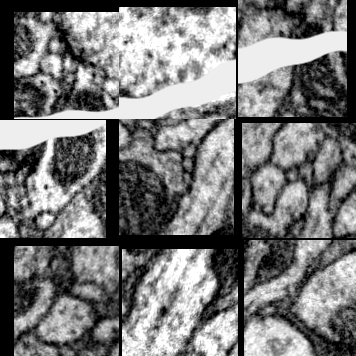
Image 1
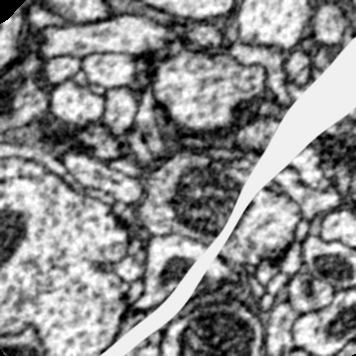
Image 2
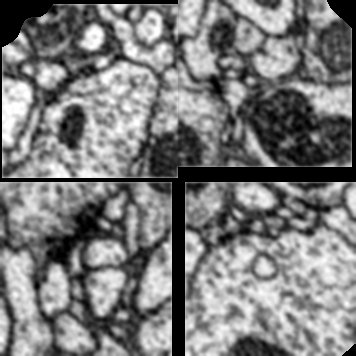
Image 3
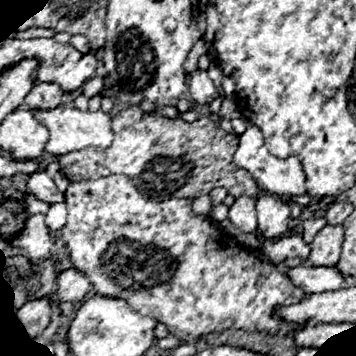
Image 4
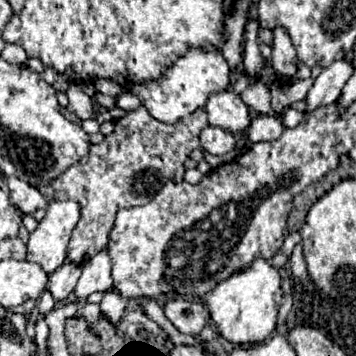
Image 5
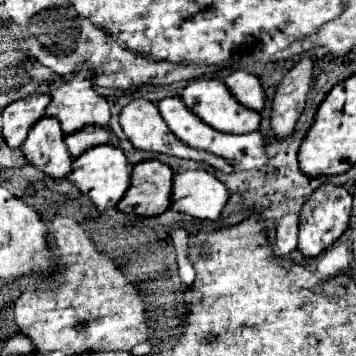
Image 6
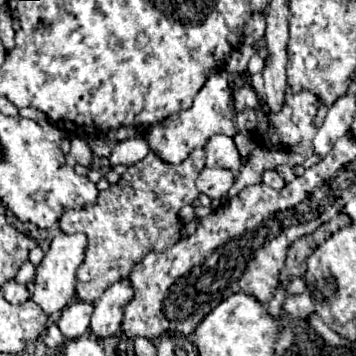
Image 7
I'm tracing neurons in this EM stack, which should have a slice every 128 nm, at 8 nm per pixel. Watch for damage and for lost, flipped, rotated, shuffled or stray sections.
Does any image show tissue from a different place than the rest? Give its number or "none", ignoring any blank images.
6

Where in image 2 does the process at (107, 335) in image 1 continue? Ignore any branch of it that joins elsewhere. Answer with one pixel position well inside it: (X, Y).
(262, 133)

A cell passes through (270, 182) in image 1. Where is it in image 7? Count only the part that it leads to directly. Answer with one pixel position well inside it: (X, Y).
(215, 182)

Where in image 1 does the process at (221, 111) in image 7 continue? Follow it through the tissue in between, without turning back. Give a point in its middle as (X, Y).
(172, 137)

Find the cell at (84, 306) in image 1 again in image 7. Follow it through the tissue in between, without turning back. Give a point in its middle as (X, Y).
(7, 328)

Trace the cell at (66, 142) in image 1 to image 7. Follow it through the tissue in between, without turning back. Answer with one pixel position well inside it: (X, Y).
(80, 150)

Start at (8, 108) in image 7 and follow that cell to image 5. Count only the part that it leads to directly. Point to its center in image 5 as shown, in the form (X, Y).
(14, 54)

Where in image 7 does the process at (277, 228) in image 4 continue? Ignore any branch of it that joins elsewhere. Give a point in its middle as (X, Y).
(223, 154)

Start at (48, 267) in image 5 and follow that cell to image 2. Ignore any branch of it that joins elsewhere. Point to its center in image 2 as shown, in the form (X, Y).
(336, 262)

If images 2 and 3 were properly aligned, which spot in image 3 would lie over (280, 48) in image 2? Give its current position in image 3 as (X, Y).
(30, 94)

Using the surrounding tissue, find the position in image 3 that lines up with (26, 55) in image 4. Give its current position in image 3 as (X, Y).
(280, 4)

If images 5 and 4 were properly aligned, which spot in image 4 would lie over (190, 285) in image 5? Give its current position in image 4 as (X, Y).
(102, 274)

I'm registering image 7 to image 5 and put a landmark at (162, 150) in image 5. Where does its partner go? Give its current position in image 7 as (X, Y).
(163, 196)

